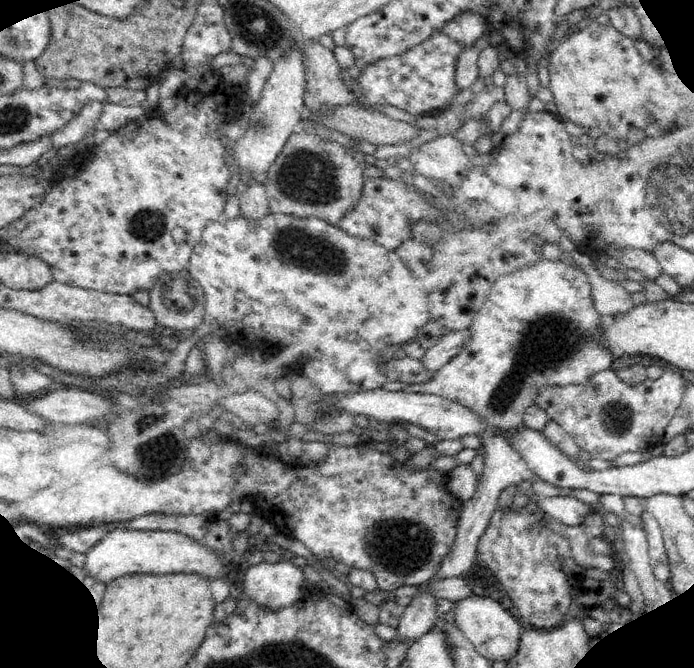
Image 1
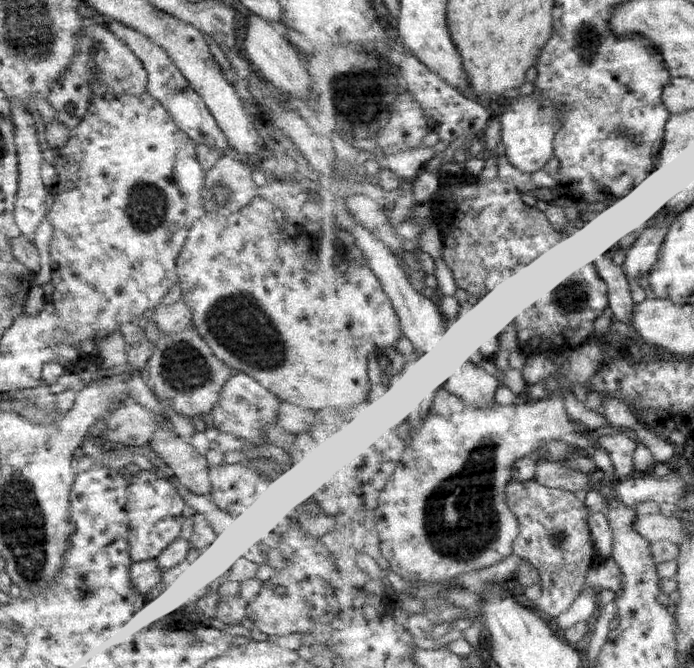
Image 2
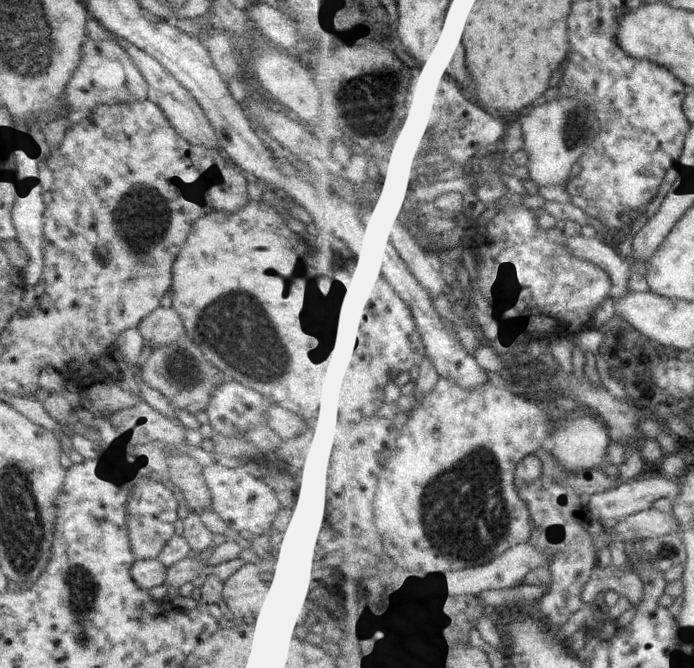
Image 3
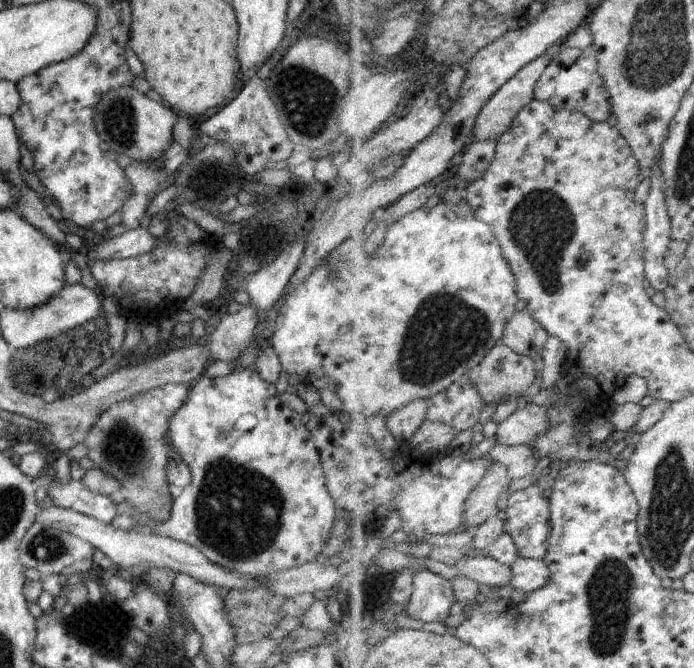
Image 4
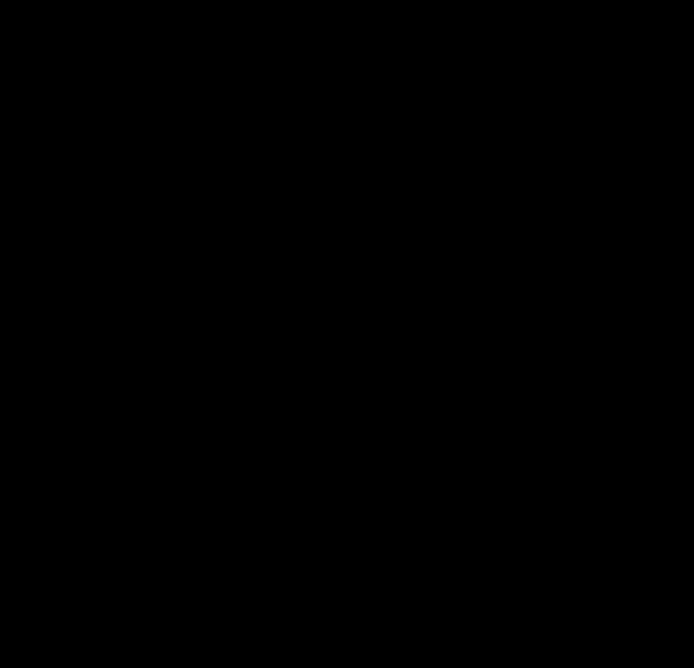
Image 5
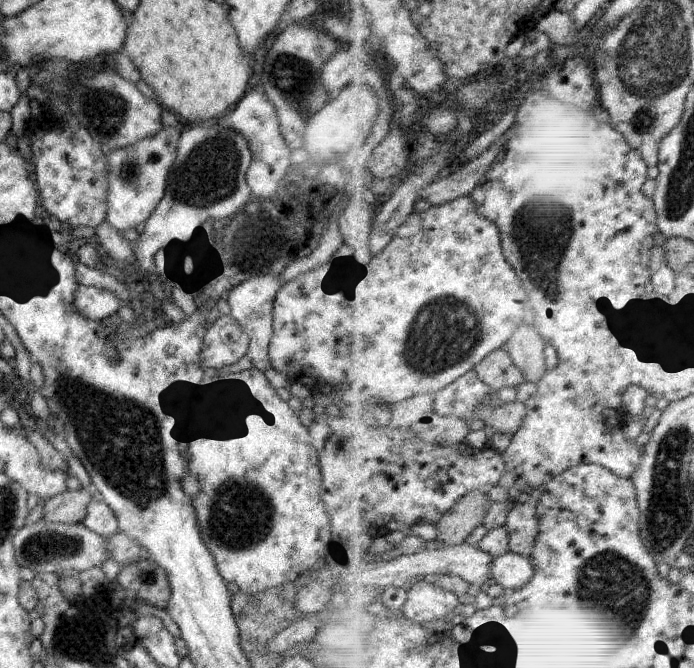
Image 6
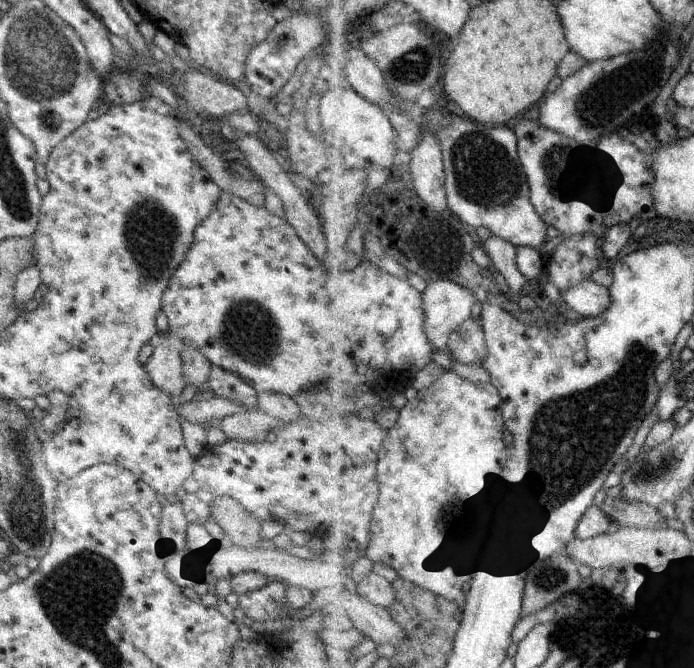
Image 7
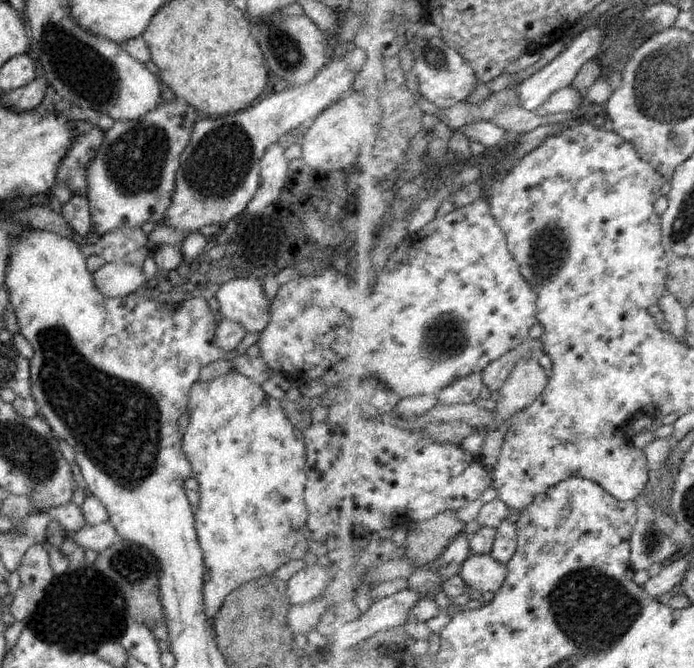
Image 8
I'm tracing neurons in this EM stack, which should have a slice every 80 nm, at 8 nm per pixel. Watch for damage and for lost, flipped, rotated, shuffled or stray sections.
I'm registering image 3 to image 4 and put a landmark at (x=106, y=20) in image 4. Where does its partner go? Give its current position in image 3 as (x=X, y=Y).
(x=596, y=23)

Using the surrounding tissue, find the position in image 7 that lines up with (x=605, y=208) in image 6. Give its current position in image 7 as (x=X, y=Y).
(x=88, y=208)

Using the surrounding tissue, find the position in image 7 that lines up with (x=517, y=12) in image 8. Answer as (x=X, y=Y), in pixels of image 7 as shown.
(x=197, y=2)

